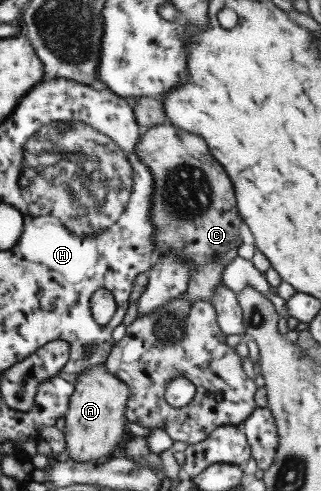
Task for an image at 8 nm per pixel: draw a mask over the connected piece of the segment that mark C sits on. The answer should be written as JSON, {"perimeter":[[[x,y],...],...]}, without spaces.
{"perimeter":[[[169,123],[154,125],[142,130],[138,142],[134,144],[134,151],[150,171],[152,177],[152,196],[150,196],[150,219],[154,225],[152,243],[154,243],[153,258],[162,258],[171,251],[181,256],[184,264],[190,265],[190,276],[198,271],[202,265],[215,261],[224,268],[236,257],[236,249],[242,243],[238,225],[242,221],[238,215],[234,189],[226,175],[224,168],[210,155],[206,141],[184,130],[178,130]]]}

